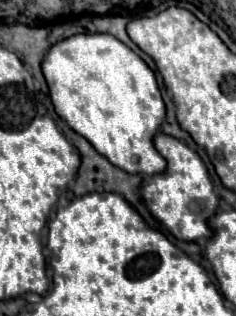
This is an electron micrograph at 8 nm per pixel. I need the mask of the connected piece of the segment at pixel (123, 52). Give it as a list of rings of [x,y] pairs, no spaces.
[[[74,34],[50,46],[42,72],[56,114],[114,166],[144,176],[166,168],[166,160],[152,144],[166,108],[152,70],[126,44],[110,34]]]

